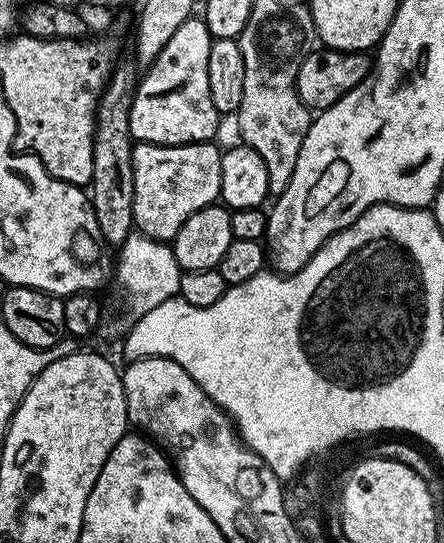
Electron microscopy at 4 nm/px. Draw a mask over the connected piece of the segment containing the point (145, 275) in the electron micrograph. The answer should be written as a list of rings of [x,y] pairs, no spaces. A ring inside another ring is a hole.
[[[132,233],[117,249],[119,260],[113,263],[113,279],[123,286],[127,296],[123,303],[131,317],[149,313],[149,309],[157,309],[161,301],[169,301],[179,294],[181,277],[184,270],[179,266],[174,246],[170,242],[155,240],[140,233]]]

